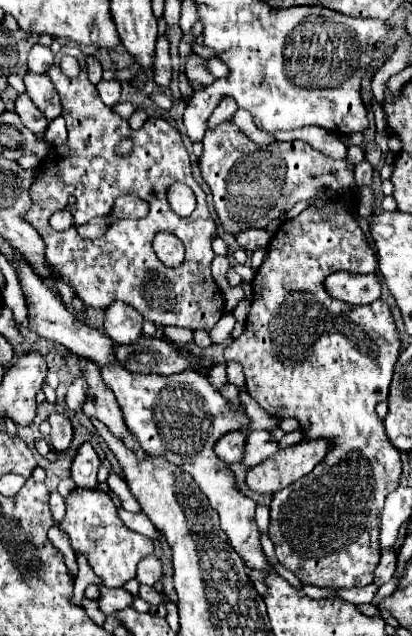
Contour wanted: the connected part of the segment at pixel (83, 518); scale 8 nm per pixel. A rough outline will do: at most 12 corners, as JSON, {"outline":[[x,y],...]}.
{"outline":[[74,488],[58,526],[108,588],[136,578],[154,542],[102,490]]}

